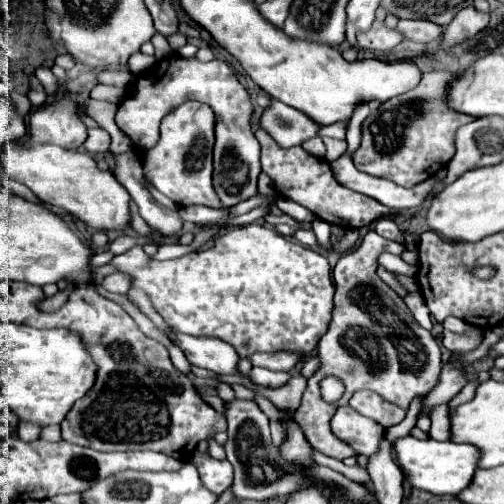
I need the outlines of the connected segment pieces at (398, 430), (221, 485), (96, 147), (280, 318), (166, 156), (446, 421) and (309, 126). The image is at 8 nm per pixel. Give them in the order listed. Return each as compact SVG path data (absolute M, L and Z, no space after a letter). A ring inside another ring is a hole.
M424 397L415 398L407 410L405 419L398 425L385 430L385 437L387 436L387 439L391 444L394 443L396 439L410 434L412 428L416 425L417 416L421 410L423 399Z
M194 453L192 463L200 473L202 485L214 495L220 495L226 487L232 485L232 465L226 459L218 461L218 459L212 459L210 455Z
M92 127L92 129L88 129L88 139L86 139L84 147L90 153L106 153L110 147L110 135L104 133L100 127Z
M260 223L228 227L226 233L214 239L212 247L200 253L188 253L174 261L156 261L148 257L140 245L136 245L114 257L110 263L130 277L130 289L140 289L148 295L168 327L192 337L222 339L230 343L240 357L260 351L296 351L294 347L300 347L302 357L306 357L318 345L332 317L334 285L330 279L328 259Z
M186 101L162 119L160 141L144 155L144 175L160 193L170 197L176 205L198 203L208 207L222 207L212 187L214 125L216 115L210 105Z
M447 404L435 407L429 418L431 420L431 427L429 436L437 441L448 441L450 439L450 419L449 409Z
M272 99L270 107L264 109L260 117L260 127L280 145L280 147L294 147L300 145L304 139L316 135L318 125L312 123L300 111Z

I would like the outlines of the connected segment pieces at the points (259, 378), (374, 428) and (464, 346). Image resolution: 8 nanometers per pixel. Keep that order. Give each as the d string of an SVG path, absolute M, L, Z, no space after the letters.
M252 367L250 377L252 377L254 383L258 383L258 385L262 385L266 389L280 389L280 387L284 387L292 379L290 373L270 371L270 369L264 369L264 367Z
M350 406L340 407L332 417L330 425L336 437L344 439L344 443L348 443L356 455L372 455L384 435L384 427L360 415Z
M472 326L464 334L456 334L448 330L442 332L441 342L451 352L468 352L476 349L483 340L483 333L480 329Z

